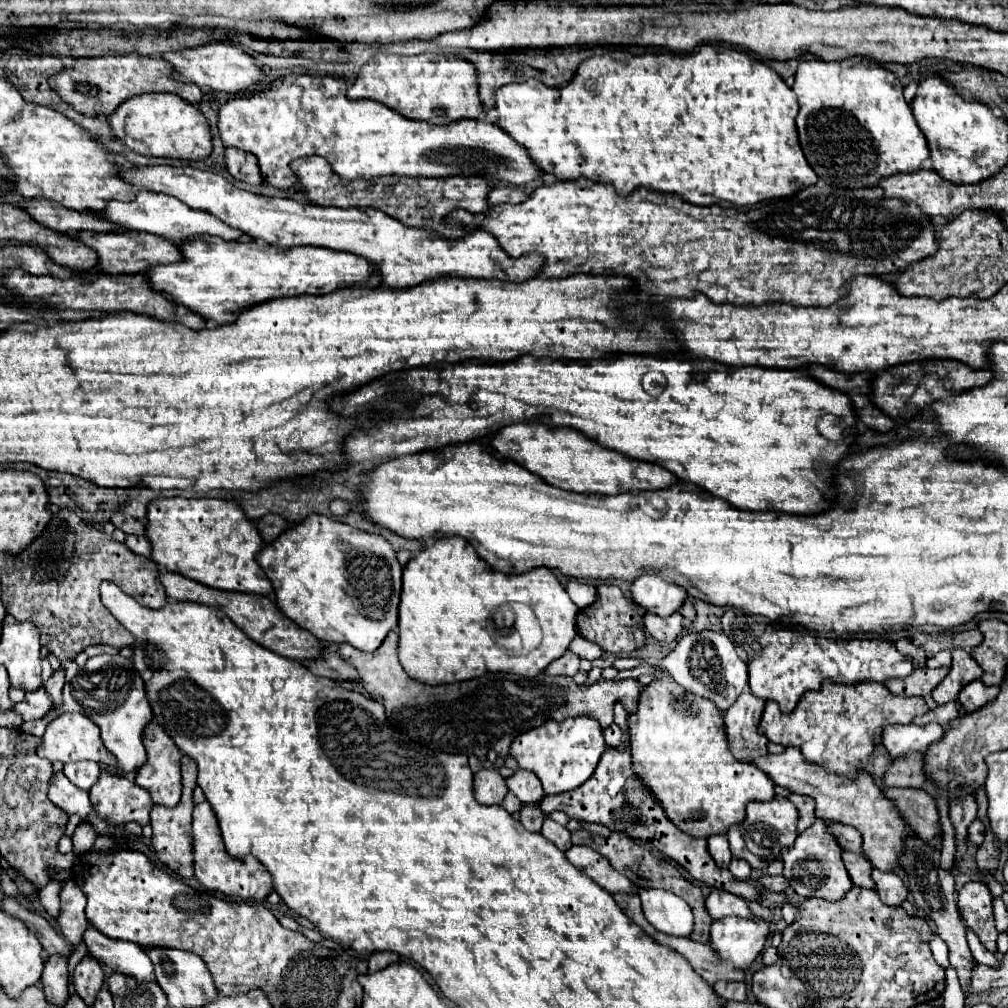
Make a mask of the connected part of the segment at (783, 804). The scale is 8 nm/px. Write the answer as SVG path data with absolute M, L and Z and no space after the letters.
M775 797L775 799L765 801L765 803L749 801L745 811L747 811L747 817L741 823L741 833L743 833L743 839L745 839L751 853L765 857L765 859L771 859L771 857L779 857L783 847L793 845L793 841L797 837L799 815L797 815L795 805L787 797Z

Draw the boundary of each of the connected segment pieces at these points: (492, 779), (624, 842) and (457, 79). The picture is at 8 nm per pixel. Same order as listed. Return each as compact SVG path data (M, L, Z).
M481 769L475 773L473 793L479 803L483 803L483 805L501 803L505 799L507 791L509 789L505 785L505 779L495 769Z
M579 829L579 831L571 833L571 841L573 841L575 845L587 845L587 847L599 851L603 857L609 859L609 863L611 863L619 873L627 875L627 879L629 879L635 887L655 887L655 889L665 889L665 891L671 889L675 895L683 897L683 899L689 903L689 907L693 909L693 915L695 915L695 927L693 927L689 939L699 941L699 943L709 943L709 941L711 941L711 939L709 939L709 925L711 925L713 919L709 917L709 913L707 913L707 909L705 909L705 905L703 905L703 903L705 903L705 897L703 897L701 889L699 889L695 883L687 881L675 865L671 865L667 859L663 859L663 855L653 853L651 849L645 849L643 845L635 843L635 839L627 837L625 833L611 833L609 837L601 837L601 835L593 835L593 833L589 833L589 831Z
M389 55L387 59L379 63L367 63L363 65L359 77L355 83L347 89L349 99L375 99L393 111L401 113L407 119L415 121L427 121L431 125L449 125L459 119L479 119L483 115L483 103L479 99L479 83L477 83L477 73L475 67L457 57L453 61L431 61L427 55L413 55L413 57L403 57L403 55Z

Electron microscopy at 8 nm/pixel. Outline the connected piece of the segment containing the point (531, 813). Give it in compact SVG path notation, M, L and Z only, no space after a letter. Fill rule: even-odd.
M525 805L521 809L521 823L527 831L531 833L539 833L541 831L541 825L545 821L545 815L541 813L541 809L537 805Z

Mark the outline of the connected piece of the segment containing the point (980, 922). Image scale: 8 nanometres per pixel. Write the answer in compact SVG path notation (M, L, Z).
M971 881L963 885L963 889L959 891L959 911L961 911L963 921L967 923L967 927L971 927L979 935L981 943L991 953L995 953L999 933L995 929L991 901L993 897L987 885L981 881Z

